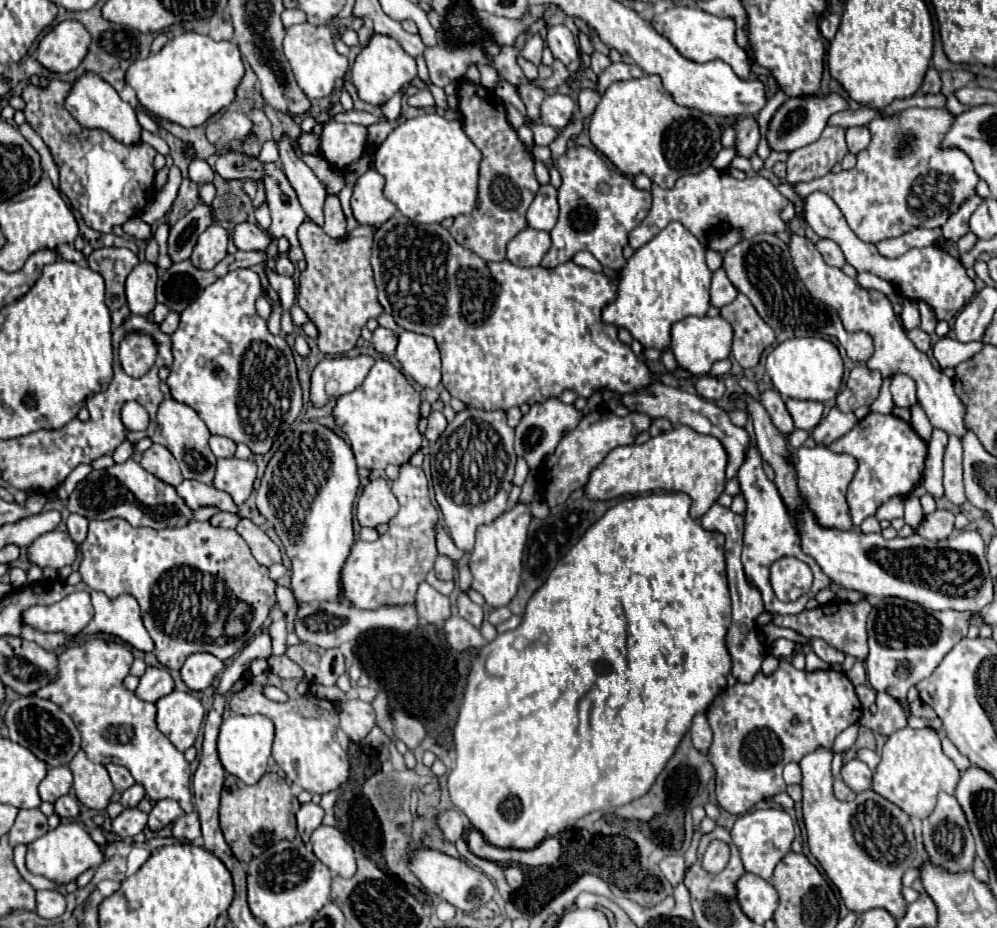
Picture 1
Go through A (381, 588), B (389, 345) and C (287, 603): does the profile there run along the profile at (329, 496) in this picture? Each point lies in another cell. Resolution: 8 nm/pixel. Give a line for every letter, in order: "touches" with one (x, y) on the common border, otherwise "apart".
A: touches (341, 571)
B: apart
C: touches (293, 596)

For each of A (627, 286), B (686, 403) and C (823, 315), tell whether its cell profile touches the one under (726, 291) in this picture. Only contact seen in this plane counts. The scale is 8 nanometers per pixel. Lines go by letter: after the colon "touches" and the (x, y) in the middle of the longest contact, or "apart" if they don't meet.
A: touches (709, 289)
B: apart
C: touches (729, 279)

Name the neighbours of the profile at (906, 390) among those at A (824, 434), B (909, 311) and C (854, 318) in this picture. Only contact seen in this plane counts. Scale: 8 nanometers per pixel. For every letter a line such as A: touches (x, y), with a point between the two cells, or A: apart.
A: apart
B: apart
C: touches (913, 380)

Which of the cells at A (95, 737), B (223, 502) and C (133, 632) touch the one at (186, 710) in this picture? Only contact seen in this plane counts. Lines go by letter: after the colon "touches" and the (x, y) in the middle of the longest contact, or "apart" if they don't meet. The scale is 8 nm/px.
A: touches (165, 734)
B: apart
C: apart

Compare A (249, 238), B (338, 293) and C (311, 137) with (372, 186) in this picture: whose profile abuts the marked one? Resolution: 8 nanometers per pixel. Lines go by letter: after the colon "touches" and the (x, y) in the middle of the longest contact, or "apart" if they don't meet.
A: apart
B: touches (368, 225)
C: apart

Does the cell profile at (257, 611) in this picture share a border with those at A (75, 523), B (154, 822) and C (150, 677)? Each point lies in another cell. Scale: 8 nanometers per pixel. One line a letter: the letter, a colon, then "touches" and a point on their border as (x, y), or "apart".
A: touches (87, 532)
B: apart
C: touches (163, 666)

